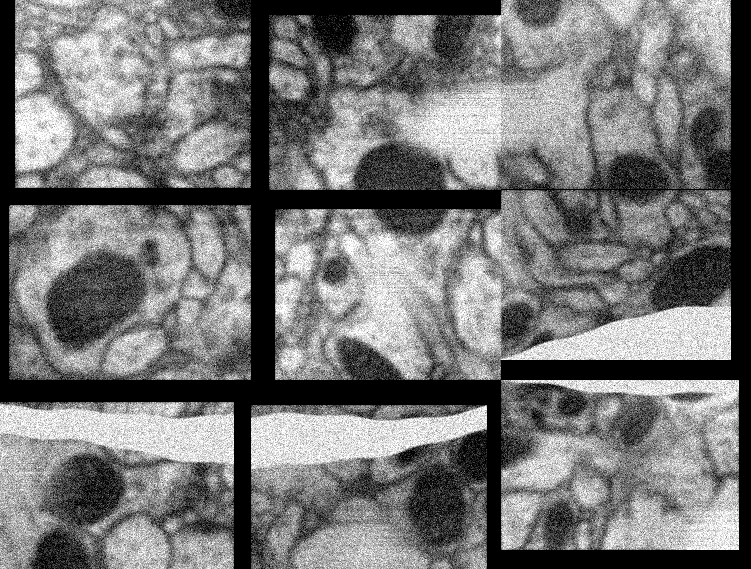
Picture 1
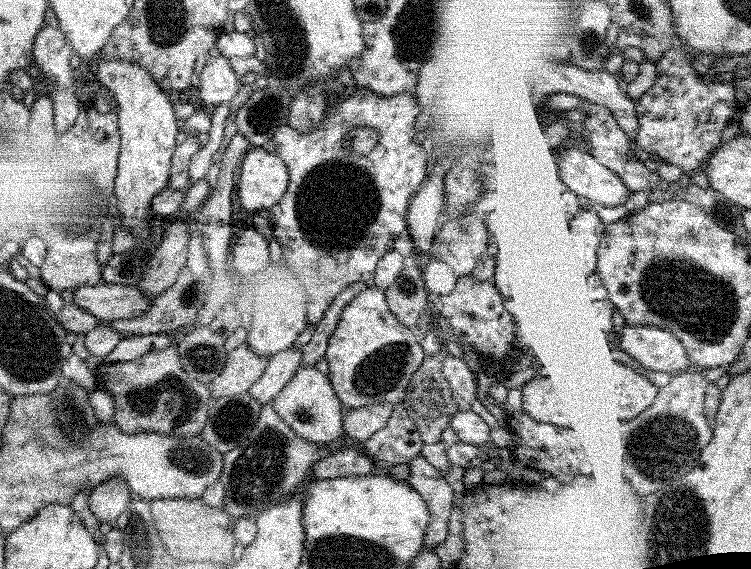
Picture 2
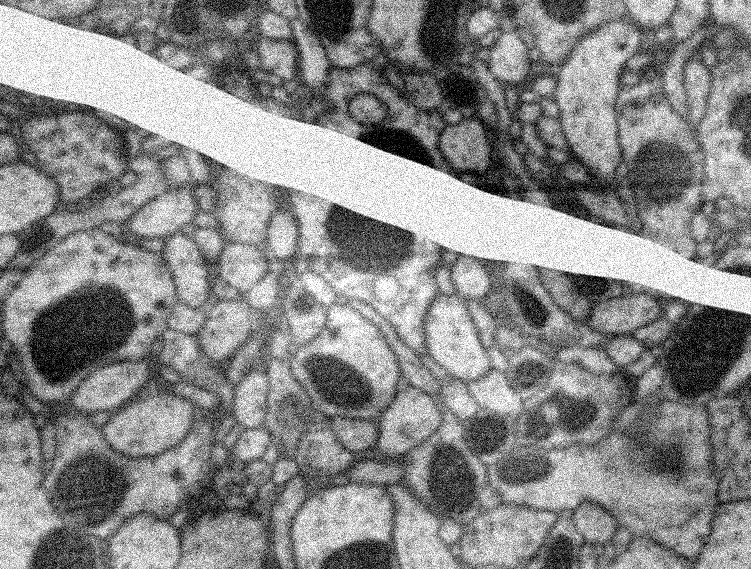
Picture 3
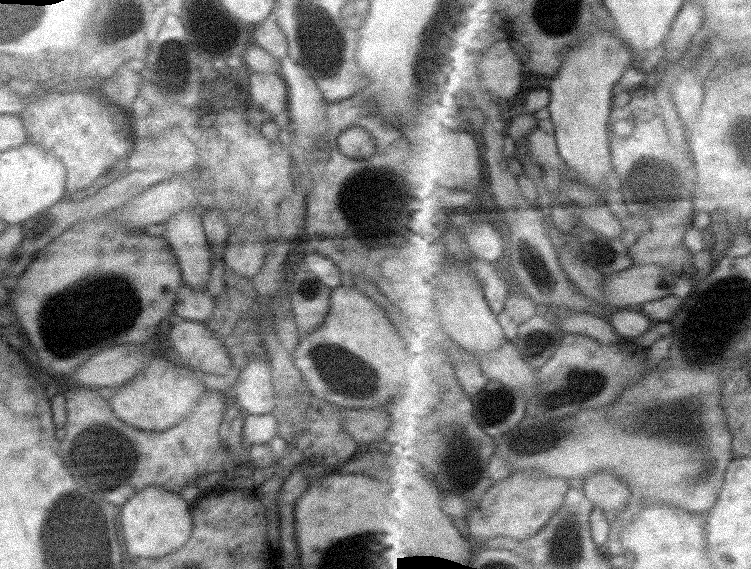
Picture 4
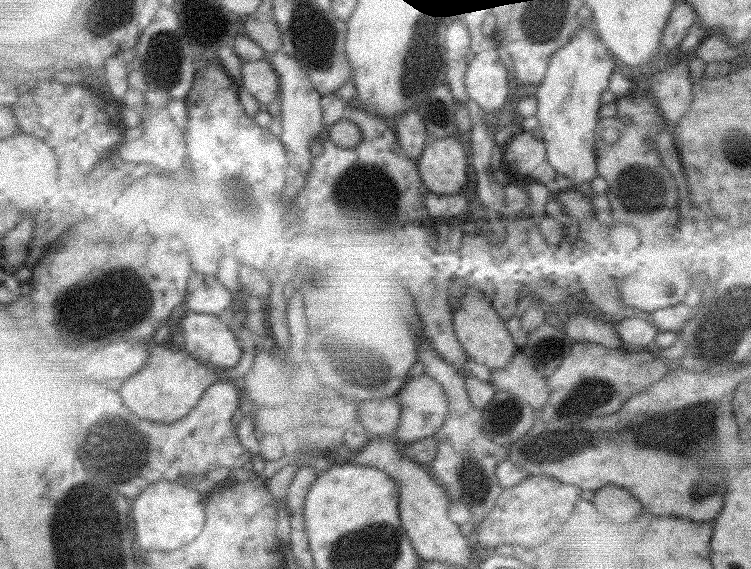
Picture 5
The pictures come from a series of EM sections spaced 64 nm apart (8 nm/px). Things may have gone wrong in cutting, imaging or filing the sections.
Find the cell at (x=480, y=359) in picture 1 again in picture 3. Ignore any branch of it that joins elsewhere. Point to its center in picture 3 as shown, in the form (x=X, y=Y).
(x=456, y=397)

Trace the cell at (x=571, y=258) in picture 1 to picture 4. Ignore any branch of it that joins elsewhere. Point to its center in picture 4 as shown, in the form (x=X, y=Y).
(x=636, y=286)

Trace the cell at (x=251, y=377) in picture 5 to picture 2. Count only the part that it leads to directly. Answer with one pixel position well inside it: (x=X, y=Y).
(x=459, y=376)

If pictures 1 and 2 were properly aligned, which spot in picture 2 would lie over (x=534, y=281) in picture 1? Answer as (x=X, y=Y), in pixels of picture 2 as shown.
(x=184, y=325)

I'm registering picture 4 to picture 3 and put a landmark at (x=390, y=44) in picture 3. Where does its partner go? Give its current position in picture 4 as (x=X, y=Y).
(x=383, y=73)

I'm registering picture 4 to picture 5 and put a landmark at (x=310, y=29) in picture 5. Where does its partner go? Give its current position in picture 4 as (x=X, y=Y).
(x=318, y=39)

